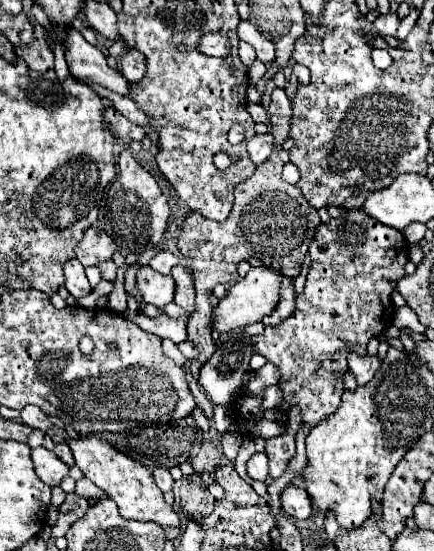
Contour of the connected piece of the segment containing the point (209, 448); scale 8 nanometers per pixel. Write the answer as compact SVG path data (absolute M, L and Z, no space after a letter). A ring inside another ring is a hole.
M209 438L201 444L201 450L197 456L193 456L189 462L193 466L193 476L203 476L203 474L211 474L215 472L215 468L219 466L223 458L223 452L221 452L221 444L219 444L219 438Z

